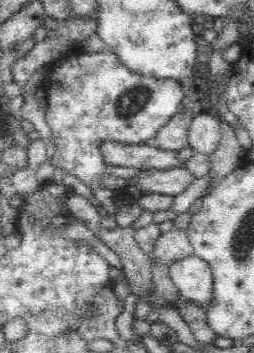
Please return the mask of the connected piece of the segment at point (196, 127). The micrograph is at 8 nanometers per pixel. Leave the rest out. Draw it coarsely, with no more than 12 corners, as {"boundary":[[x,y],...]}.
{"boundary":[[195,113],[189,143],[212,157],[221,137],[219,116]]}

